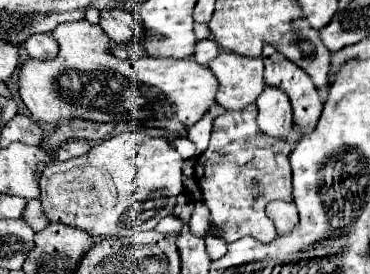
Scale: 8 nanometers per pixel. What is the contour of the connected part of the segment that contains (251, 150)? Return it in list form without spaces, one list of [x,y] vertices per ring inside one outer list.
[[[248,105],[242,111],[224,111],[222,115],[218,115],[214,119],[210,145],[196,159],[196,165],[194,165],[194,177],[198,179],[198,185],[202,189],[202,201],[210,209],[210,223],[214,229],[220,231],[218,235],[228,243],[244,235],[250,235],[260,243],[272,243],[276,237],[276,229],[274,229],[274,223],[266,217],[264,209],[274,199],[292,201],[292,173],[288,163],[288,155],[292,147],[284,139],[266,137],[256,125],[256,113],[258,113],[256,105]]]

